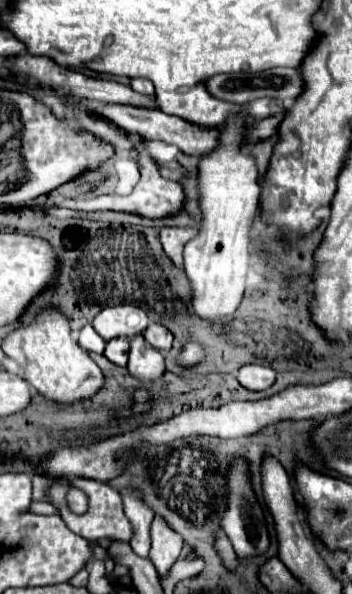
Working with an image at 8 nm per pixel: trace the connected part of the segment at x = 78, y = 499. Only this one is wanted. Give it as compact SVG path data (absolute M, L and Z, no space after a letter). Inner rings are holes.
M70 489L68 505L74 513L84 513L88 509L88 499L84 497L84 493L76 493L76 489Z

